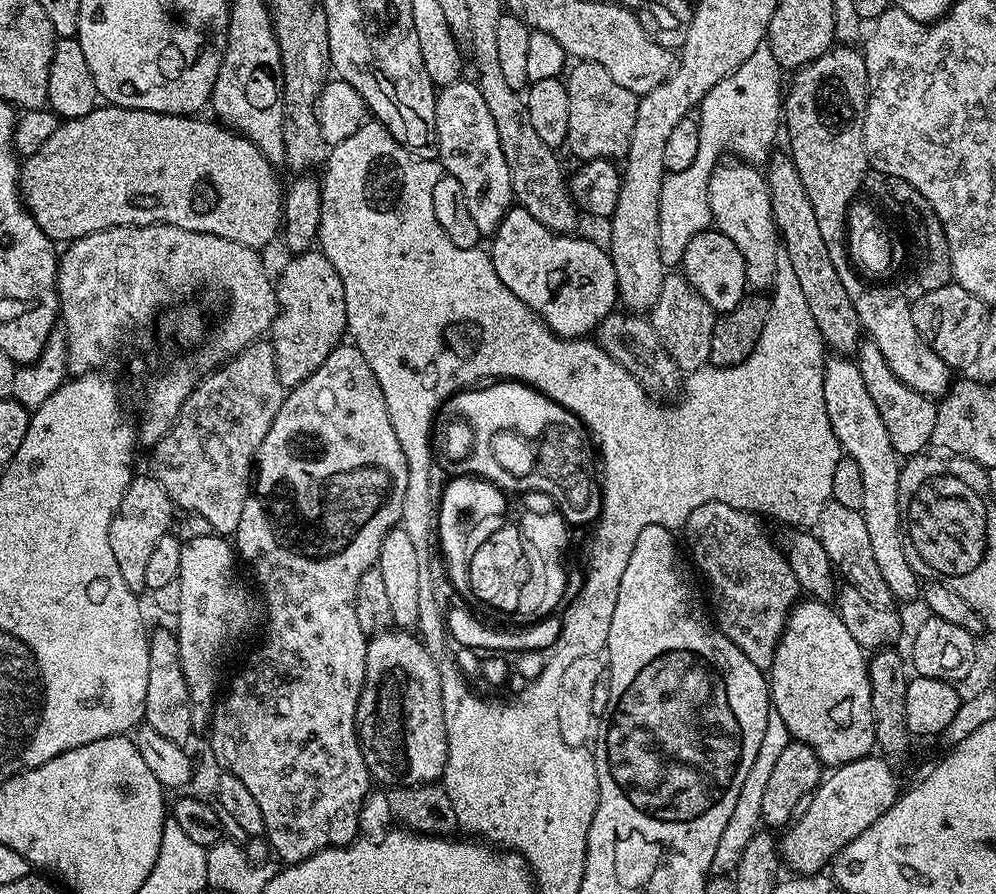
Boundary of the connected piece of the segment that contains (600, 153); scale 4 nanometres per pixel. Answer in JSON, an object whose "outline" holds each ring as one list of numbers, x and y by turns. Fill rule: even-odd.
{"outline":[[581,60,573,65,566,72,566,87,570,98,567,151,572,151,580,162,616,162,627,157,630,134,634,134,634,118,638,118,637,93,626,90,626,86,618,86,618,82,610,78,606,66,598,66,598,62]]}

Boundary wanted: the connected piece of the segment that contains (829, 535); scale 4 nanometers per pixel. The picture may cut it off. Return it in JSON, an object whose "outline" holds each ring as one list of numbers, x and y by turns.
{"outline":[[829,502,822,510,822,516,818,518,814,534,831,558,833,569,841,577,844,575,843,579,853,584,862,594,862,598,866,598,866,602,883,608,893,607,894,597,882,579,882,570,878,570,874,549,870,546,870,534,866,530,866,522,860,510,850,510,847,506,838,506,834,502]]}

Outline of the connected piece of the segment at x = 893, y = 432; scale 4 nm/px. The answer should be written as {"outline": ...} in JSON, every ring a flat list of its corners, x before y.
{"outline":[[861,343,855,361,858,370,862,370,862,382,866,382,866,390,890,434,890,446,894,446,897,456,911,458,921,455,932,443,937,401,931,396,918,394,918,390,903,384,894,370,886,366,886,358,882,358,882,350,878,350,876,344]]}

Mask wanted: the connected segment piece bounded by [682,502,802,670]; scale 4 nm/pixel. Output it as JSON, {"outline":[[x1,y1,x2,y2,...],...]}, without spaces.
{"outline":[[706,502,706,506,698,506,698,510,690,514,682,535,688,539,686,552,690,560,692,555,691,563,694,568,696,563,701,578,708,583,708,596,712,599,710,612,716,627,731,644,742,650,742,654,746,654,746,658,750,658,750,662,754,662,754,666,768,670,774,662,778,642,788,627,788,618,801,599,802,589,798,578,794,578,794,570,790,570,787,555,777,545,777,549,772,545,763,522,759,515,745,512,743,508,726,506,726,502]]}

